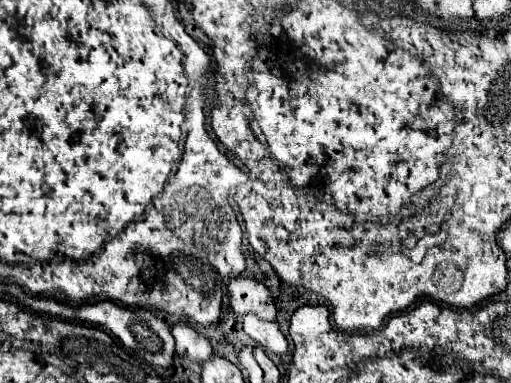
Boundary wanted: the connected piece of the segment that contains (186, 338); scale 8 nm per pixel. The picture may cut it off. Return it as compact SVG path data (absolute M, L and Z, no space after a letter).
M176 324L172 328L172 336L176 338L176 354L180 358L186 358L196 364L204 364L204 362L212 360L214 352L212 352L210 342L196 330L192 330L190 326Z

